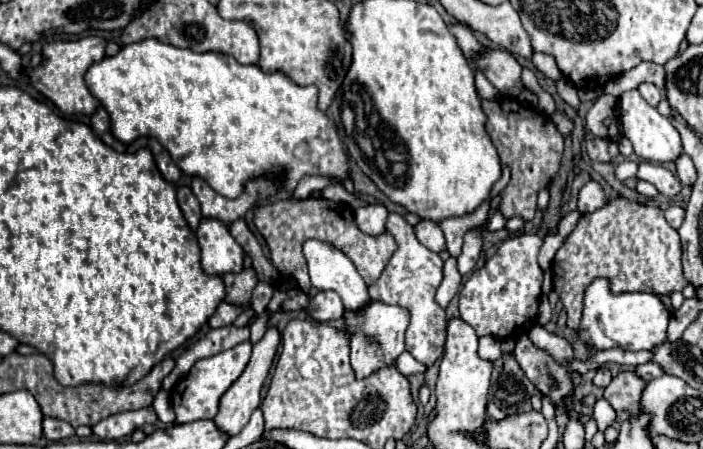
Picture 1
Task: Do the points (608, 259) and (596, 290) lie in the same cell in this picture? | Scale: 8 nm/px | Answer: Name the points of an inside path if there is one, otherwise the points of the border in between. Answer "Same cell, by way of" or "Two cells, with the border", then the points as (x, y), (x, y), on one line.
Two cells, with the border (579, 326), (579, 319), (583, 310), (583, 291), (586, 289), (587, 283), (592, 282), (592, 280), (605, 278), (616, 294), (638, 292)

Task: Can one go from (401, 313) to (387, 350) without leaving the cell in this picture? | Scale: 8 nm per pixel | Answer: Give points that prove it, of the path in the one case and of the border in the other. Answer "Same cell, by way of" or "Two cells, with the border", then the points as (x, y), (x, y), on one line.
Same cell, by way of (386, 336)

